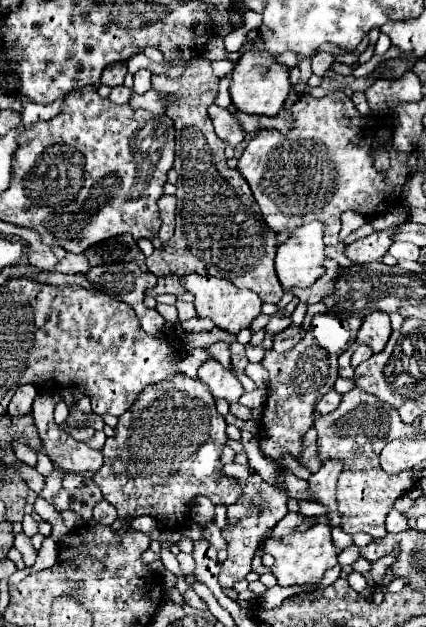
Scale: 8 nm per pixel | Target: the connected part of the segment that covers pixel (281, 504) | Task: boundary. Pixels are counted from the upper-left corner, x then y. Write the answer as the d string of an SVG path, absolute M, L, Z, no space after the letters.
M258 474L256 476L250 476L248 480L240 482L242 486L242 500L238 500L234 504L234 520L228 518L228 528L222 532L222 536L226 538L228 542L228 558L226 562L222 564L222 570L218 574L218 582L222 588L232 588L234 582L238 580L244 580L246 574L252 570L250 568L250 562L252 562L252 556L256 554L258 546L260 546L260 540L264 538L264 534L274 528L288 512L286 508L286 492L280 490L280 488L274 488L270 484L266 484Z

